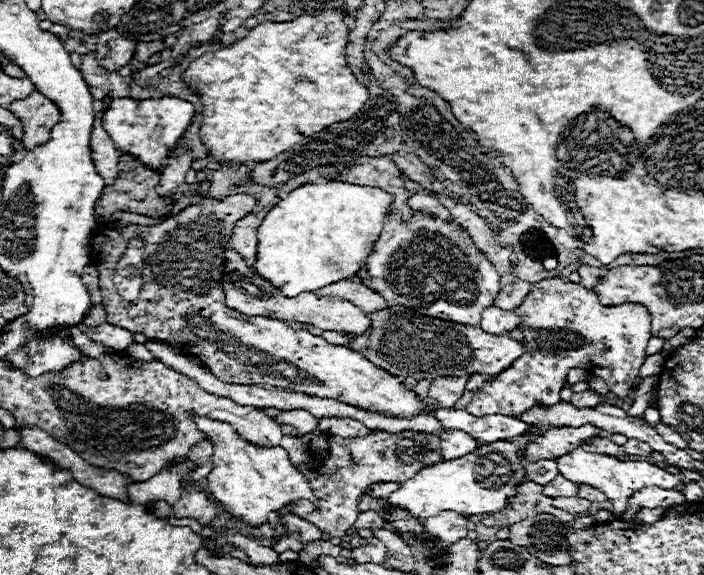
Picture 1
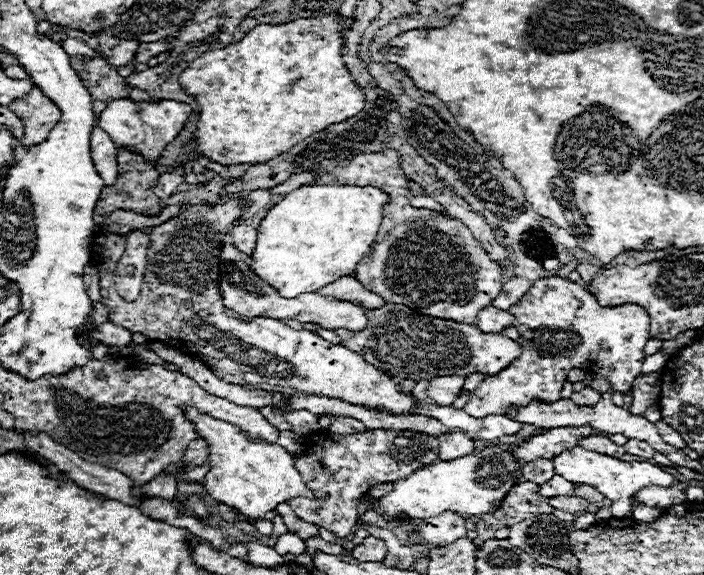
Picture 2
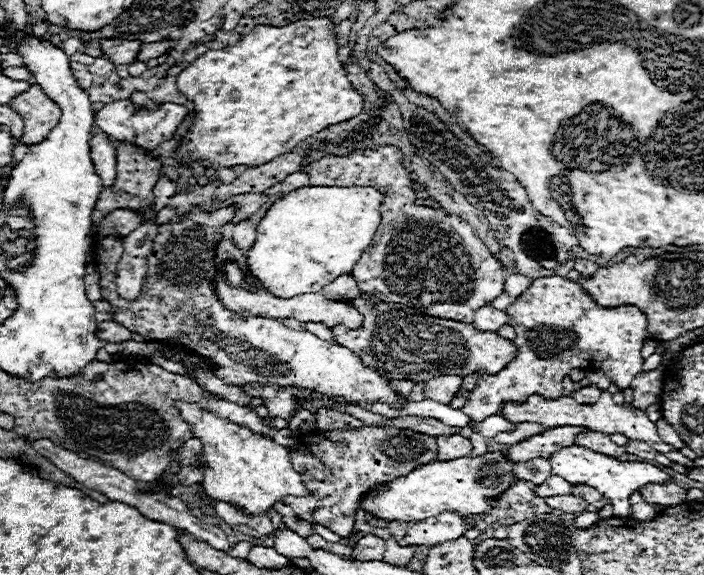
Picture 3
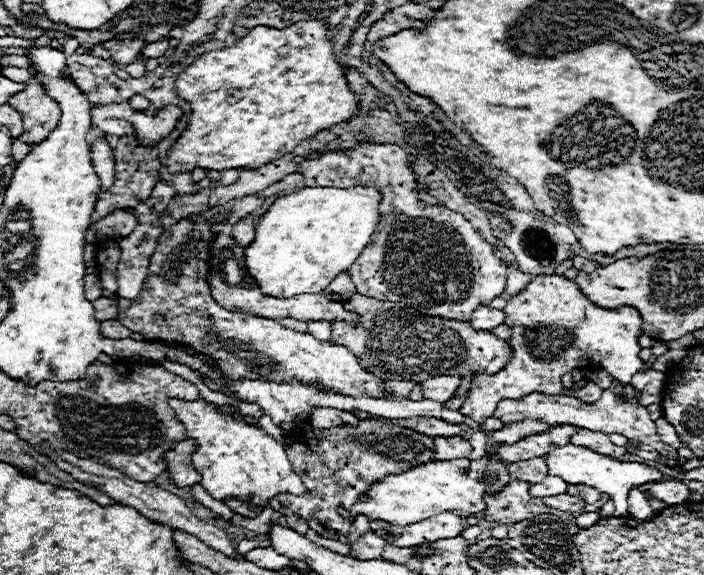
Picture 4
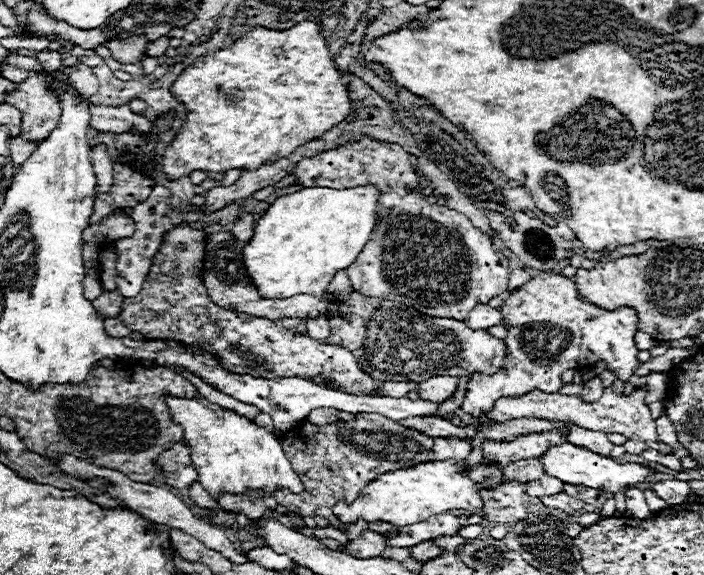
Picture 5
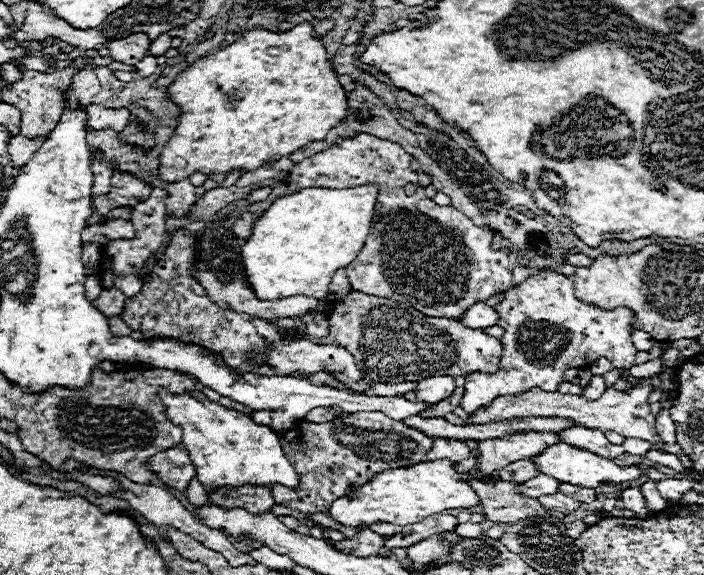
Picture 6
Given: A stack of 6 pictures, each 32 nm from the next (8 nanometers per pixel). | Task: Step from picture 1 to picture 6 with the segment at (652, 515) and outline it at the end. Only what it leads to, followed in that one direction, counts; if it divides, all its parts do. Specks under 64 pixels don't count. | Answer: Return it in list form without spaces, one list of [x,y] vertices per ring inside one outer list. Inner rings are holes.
[[[624,488],[624,490],[622,490],[622,498],[624,498],[626,508],[632,510],[636,518],[646,518],[646,516],[648,516],[646,500],[644,500],[640,488]]]

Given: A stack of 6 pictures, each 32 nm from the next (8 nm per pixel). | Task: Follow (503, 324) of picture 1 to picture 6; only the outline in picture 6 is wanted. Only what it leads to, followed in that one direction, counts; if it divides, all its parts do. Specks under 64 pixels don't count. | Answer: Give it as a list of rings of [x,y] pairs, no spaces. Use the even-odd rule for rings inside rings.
[[[480,302],[480,304],[474,304],[462,318],[460,322],[466,324],[468,328],[474,328],[474,330],[480,330],[480,328],[488,328],[488,326],[496,326],[498,324],[498,312],[494,312],[494,308],[490,308],[488,304]]]

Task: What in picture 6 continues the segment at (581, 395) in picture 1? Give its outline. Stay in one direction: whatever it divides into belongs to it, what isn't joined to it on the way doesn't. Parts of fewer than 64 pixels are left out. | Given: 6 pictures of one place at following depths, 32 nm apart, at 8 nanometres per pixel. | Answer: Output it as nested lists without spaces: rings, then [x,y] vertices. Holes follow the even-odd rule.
[[[592,376],[592,380],[588,382],[588,386],[582,390],[582,396],[584,396],[586,400],[598,400],[604,390],[606,390],[604,378],[602,378],[602,376]]]

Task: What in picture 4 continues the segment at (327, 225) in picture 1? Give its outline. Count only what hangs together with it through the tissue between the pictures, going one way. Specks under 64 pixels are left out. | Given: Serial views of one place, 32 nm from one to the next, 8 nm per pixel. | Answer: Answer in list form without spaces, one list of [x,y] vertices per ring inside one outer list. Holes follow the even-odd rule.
[[[304,186],[292,194],[278,198],[270,210],[260,218],[256,226],[256,238],[246,254],[248,272],[262,284],[262,292],[268,296],[290,298],[296,294],[318,294],[322,292],[340,272],[348,272],[358,260],[362,250],[370,244],[370,238],[378,226],[382,194],[372,186],[354,188],[328,188],[328,186]]]

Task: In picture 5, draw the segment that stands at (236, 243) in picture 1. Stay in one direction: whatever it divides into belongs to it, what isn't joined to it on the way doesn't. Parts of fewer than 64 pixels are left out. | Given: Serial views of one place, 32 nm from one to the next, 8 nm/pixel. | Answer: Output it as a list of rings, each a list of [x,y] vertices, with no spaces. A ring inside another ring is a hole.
[[[244,214],[232,228],[234,238],[238,238],[242,244],[248,244],[254,236],[254,216],[252,214]]]

